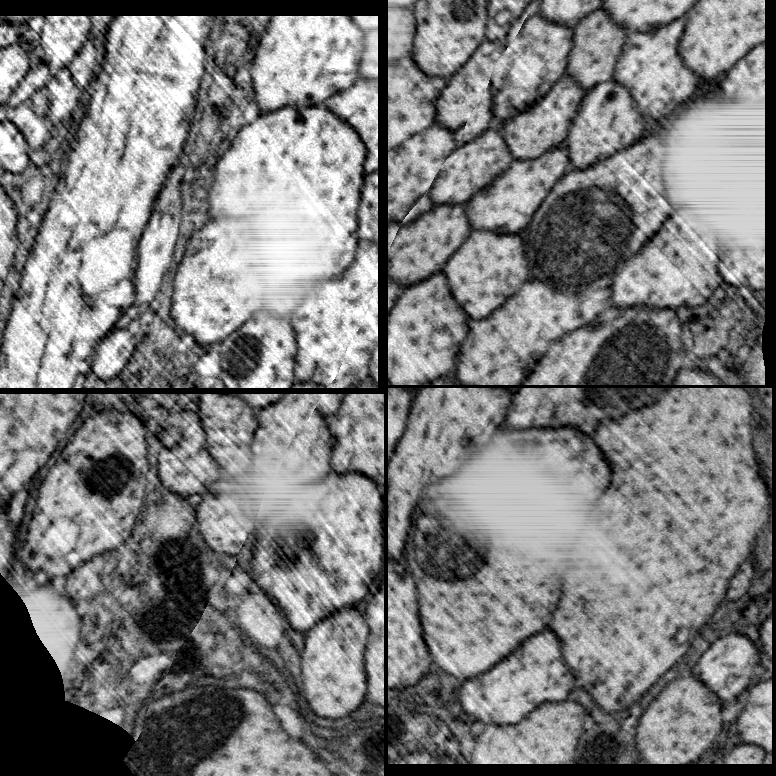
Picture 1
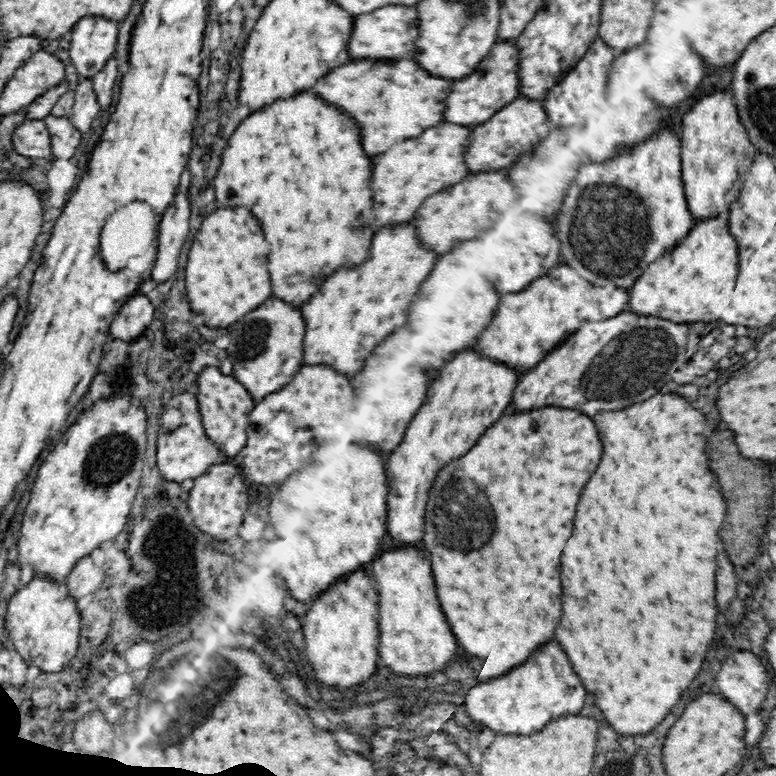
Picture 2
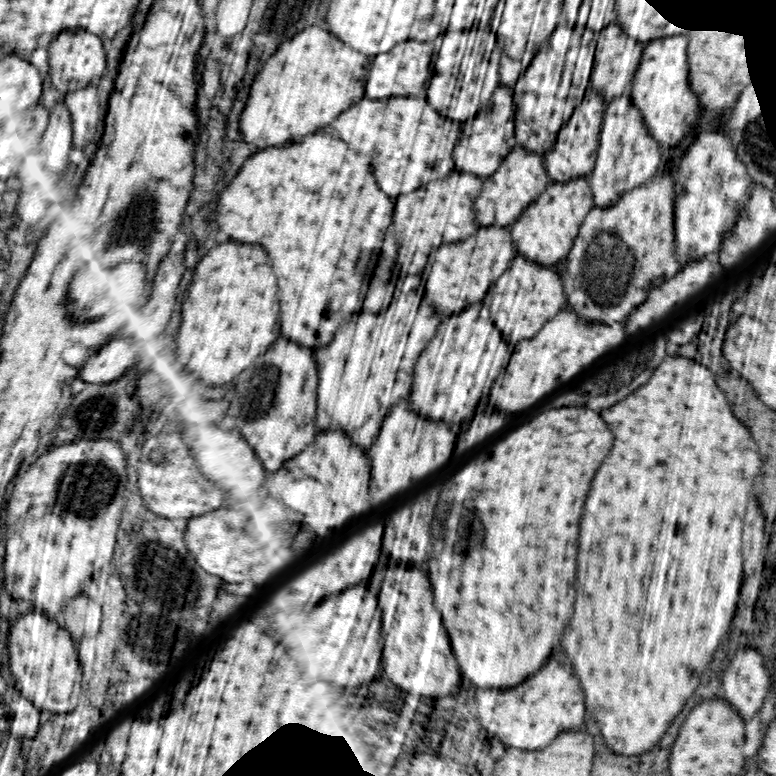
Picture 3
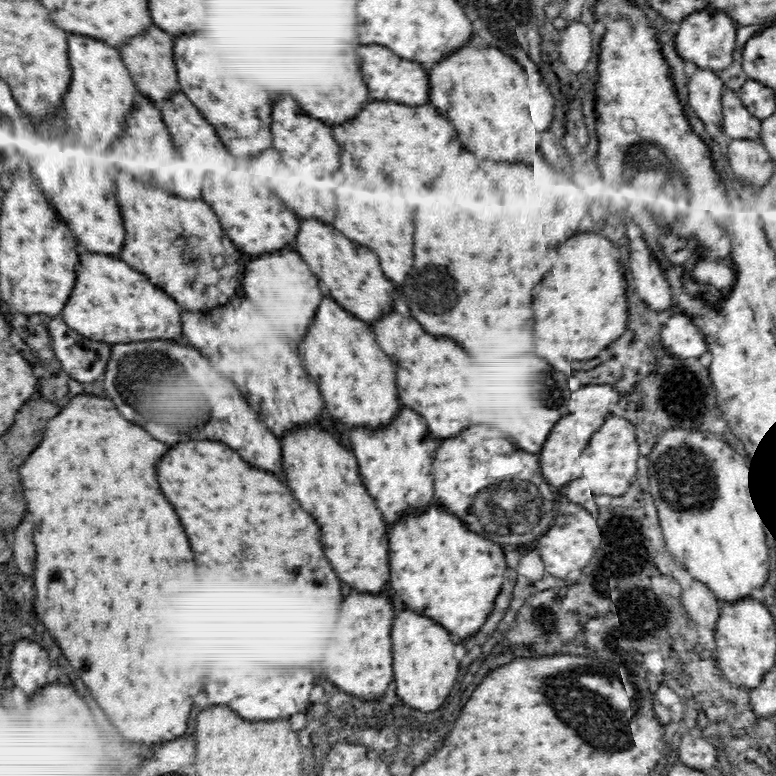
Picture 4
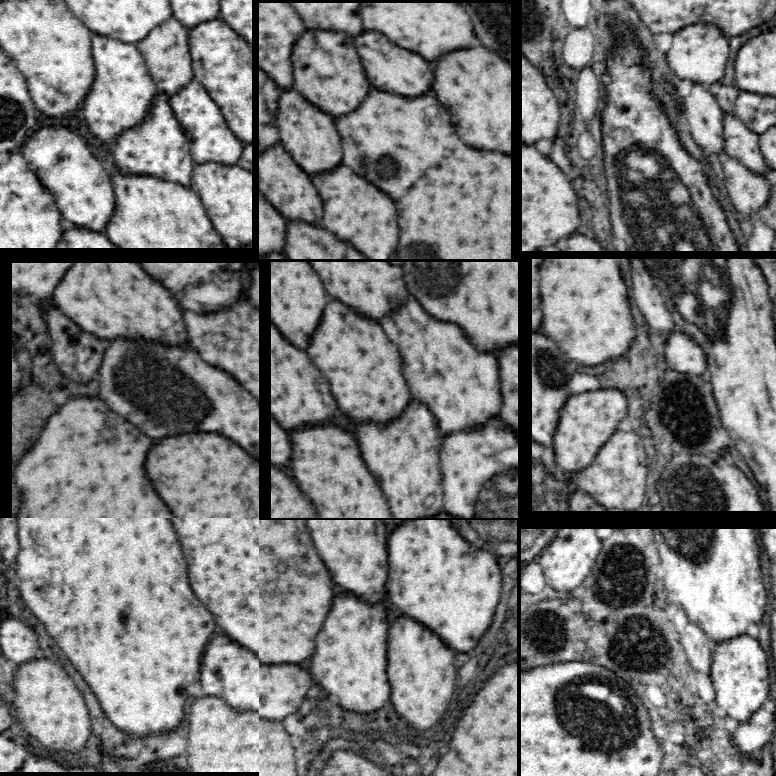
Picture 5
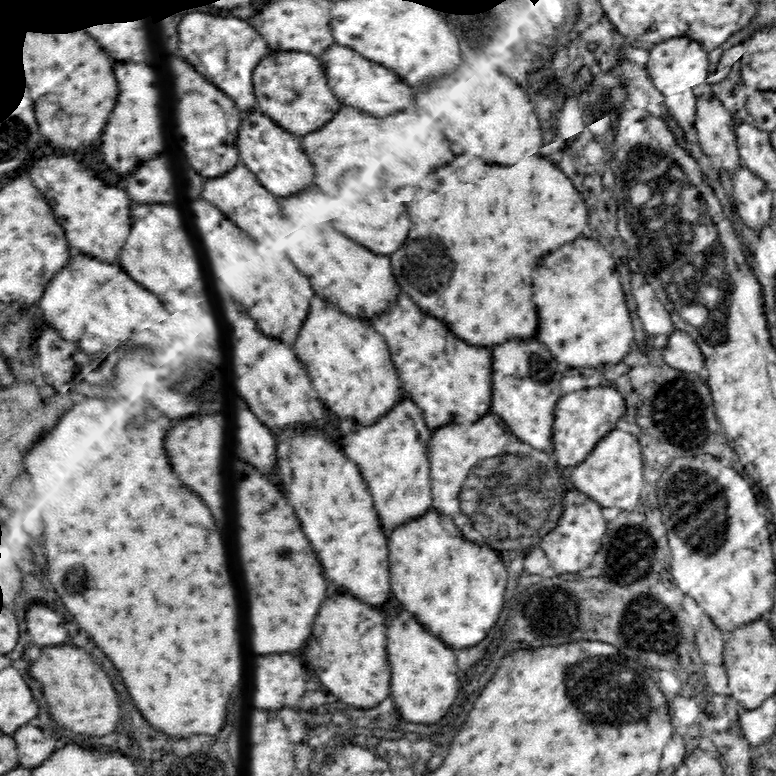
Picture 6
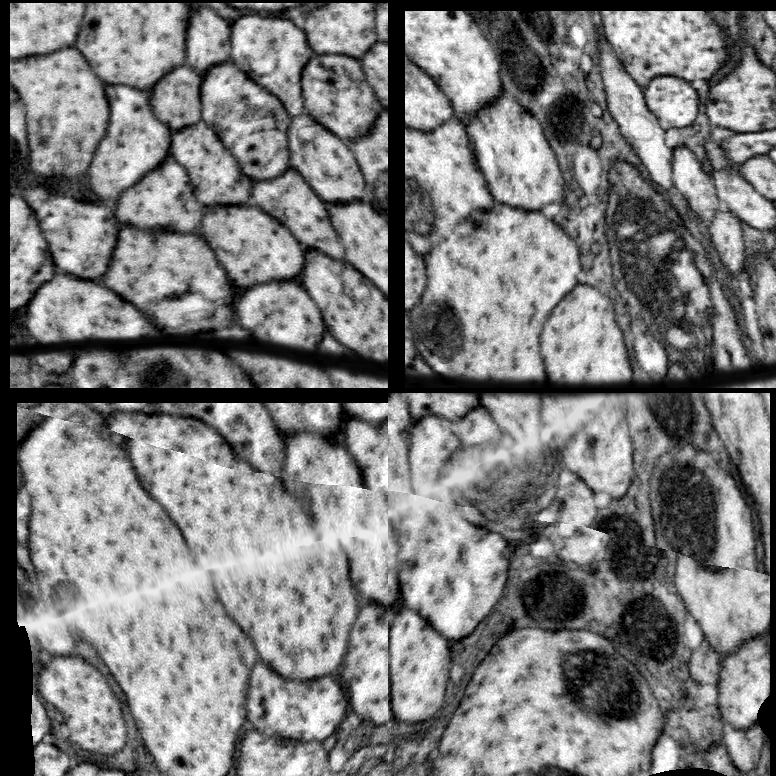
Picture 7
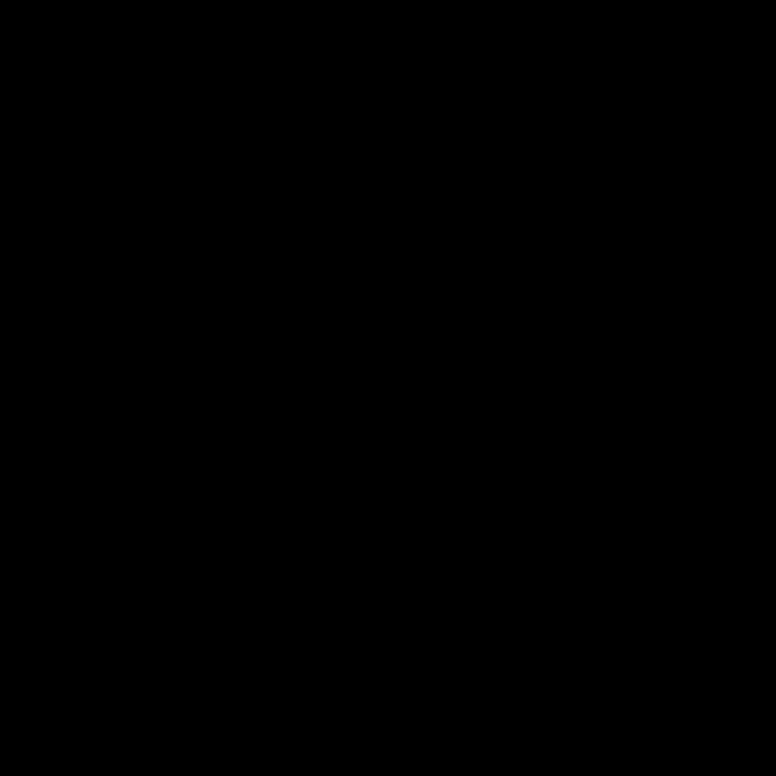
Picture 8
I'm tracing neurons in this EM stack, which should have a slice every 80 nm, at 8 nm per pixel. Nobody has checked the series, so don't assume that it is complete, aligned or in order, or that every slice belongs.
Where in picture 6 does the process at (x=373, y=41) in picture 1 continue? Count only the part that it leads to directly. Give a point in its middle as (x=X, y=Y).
(x=362, y=85)

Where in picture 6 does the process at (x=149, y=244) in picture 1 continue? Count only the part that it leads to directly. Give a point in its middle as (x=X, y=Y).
(x=657, y=320)

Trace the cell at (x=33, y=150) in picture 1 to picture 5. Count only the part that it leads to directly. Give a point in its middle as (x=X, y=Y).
(x=748, y=193)

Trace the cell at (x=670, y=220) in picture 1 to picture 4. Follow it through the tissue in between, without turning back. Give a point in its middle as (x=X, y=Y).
(x=114, y=305)

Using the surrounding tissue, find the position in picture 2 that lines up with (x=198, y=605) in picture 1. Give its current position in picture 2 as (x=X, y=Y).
(x=194, y=585)

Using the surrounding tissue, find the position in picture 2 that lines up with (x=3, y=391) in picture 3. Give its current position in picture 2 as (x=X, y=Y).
(x=34, y=352)

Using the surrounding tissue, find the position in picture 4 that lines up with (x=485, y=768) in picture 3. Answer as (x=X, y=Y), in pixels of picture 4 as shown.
(x=306, y=740)

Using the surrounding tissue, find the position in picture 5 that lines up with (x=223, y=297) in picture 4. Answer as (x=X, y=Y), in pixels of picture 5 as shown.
(x=224, y=292)

